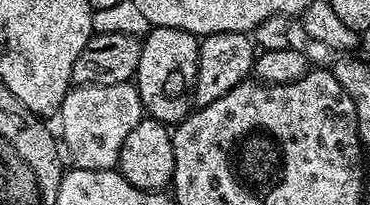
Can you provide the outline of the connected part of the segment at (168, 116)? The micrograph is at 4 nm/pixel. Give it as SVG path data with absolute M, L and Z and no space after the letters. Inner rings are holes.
M152 27L142 37L140 61L137 64L133 80L139 89L139 97L146 115L150 119L174 126L180 120L184 120L192 111L193 104L188 93L195 86L197 62L199 61L199 42L200 37L176 28Z

